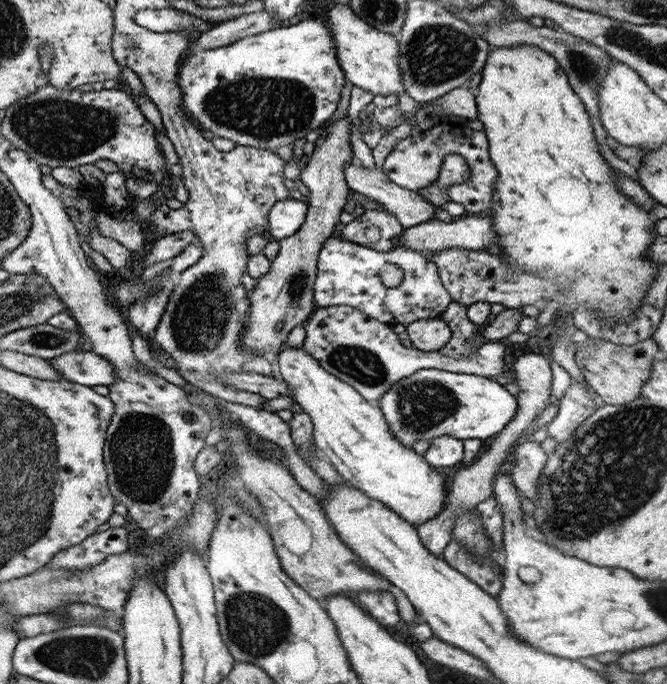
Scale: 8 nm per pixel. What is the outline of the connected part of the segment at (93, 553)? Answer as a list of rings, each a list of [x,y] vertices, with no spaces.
[[[125,523],[119,527],[110,527],[105,532],[87,536],[82,542],[61,550],[44,568],[51,569],[87,569],[99,564],[107,556],[125,552],[128,530]]]

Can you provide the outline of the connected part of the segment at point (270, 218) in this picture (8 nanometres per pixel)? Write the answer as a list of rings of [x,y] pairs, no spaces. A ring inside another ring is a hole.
[[[289,198],[278,200],[273,203],[269,213],[267,213],[267,228],[274,240],[280,241],[282,238],[291,236],[299,225],[303,223],[306,213],[305,200]]]

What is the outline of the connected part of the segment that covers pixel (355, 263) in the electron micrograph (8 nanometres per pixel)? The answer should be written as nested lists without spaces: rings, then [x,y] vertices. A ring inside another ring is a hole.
[[[336,237],[325,239],[319,249],[313,296],[316,307],[347,305],[366,317],[391,326],[406,325],[419,319],[439,318],[452,301],[437,276],[437,266],[417,251],[395,247],[381,252]],[[385,263],[395,263],[403,270],[403,280],[399,286],[385,288],[381,284],[379,271]]]

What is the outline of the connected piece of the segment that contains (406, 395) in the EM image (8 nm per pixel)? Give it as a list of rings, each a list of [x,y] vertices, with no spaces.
[[[424,368],[393,383],[378,399],[378,407],[387,421],[389,431],[403,447],[411,448],[416,440],[431,440],[437,436],[449,435],[463,440],[486,440],[499,434],[517,412],[517,401],[503,385],[484,376],[445,372],[436,368]]]

